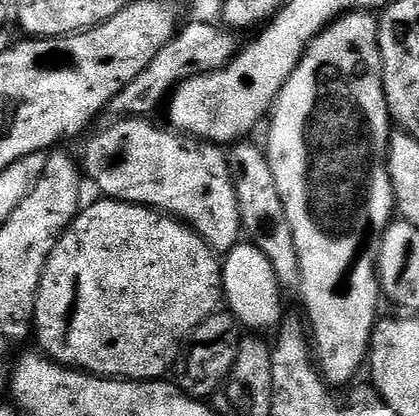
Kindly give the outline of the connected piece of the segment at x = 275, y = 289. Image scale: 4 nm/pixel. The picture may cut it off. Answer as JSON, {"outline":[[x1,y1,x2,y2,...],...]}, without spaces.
{"outline":[[239,242,233,250,227,252,223,260,222,285,225,302,233,315,246,327,247,330,264,333,266,329,277,330,284,319,282,313,282,286,262,249,253,242]]}

